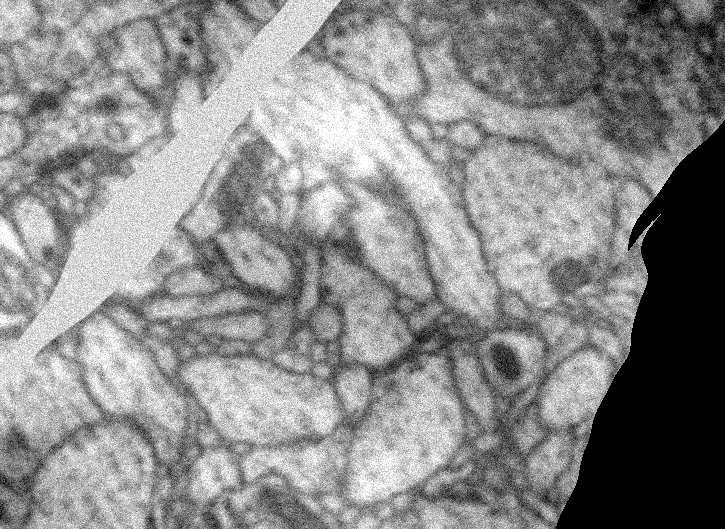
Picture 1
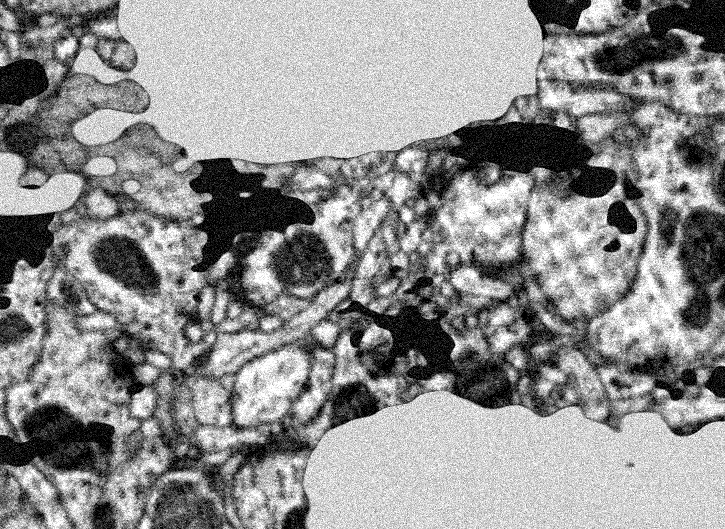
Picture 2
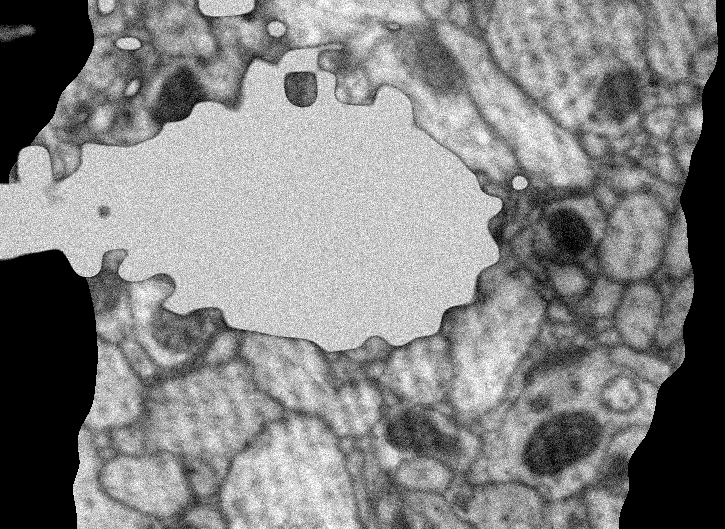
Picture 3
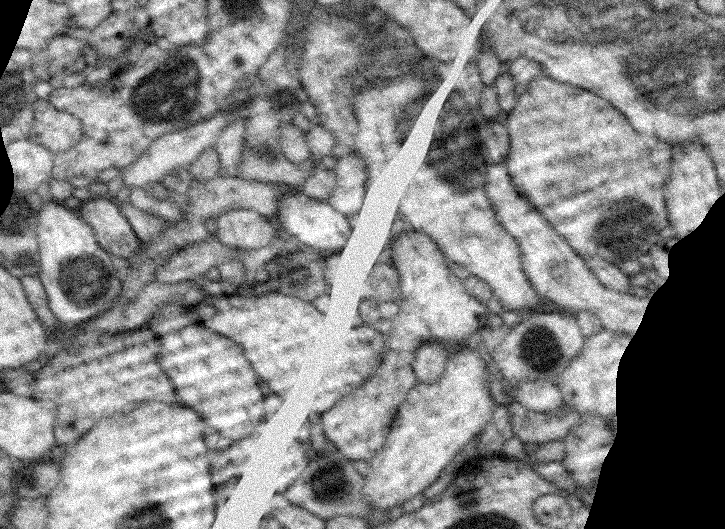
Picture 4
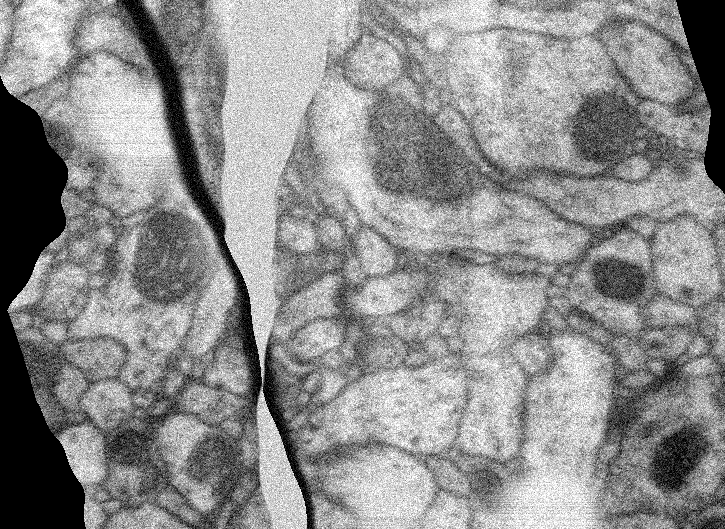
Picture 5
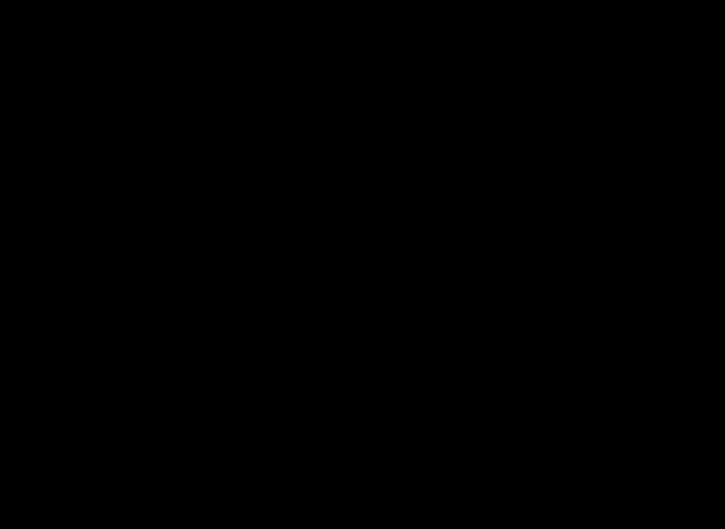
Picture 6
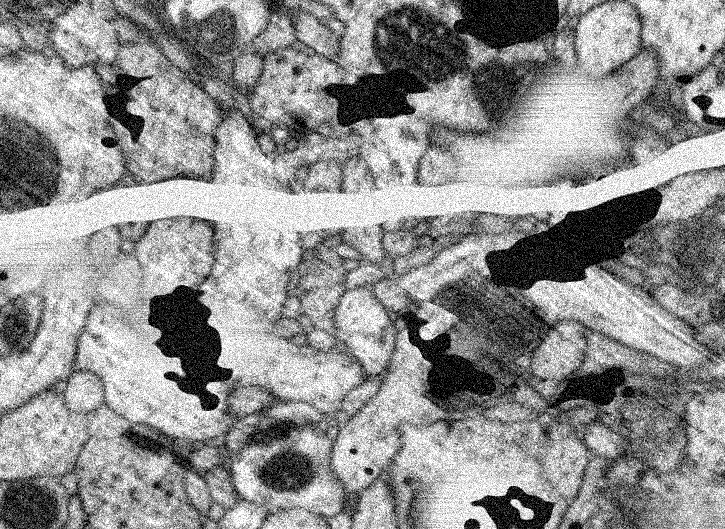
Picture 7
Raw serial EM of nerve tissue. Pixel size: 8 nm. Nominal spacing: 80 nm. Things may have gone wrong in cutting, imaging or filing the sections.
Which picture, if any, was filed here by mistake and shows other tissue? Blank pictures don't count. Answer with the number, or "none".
2

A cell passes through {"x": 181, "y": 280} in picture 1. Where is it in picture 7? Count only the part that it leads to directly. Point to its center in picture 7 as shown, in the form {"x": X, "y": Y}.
{"x": 323, "y": 185}

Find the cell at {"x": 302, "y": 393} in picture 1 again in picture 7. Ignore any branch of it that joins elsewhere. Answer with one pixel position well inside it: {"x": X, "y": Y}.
{"x": 258, "y": 249}

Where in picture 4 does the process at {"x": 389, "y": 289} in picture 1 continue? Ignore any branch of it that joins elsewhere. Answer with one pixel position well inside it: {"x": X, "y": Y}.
{"x": 436, "y": 306}

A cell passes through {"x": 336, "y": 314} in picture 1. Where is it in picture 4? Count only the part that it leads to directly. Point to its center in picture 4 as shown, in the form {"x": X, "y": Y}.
{"x": 379, "y": 283}

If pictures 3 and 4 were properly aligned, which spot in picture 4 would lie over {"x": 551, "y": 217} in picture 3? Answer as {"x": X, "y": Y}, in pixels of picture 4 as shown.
{"x": 534, "y": 322}

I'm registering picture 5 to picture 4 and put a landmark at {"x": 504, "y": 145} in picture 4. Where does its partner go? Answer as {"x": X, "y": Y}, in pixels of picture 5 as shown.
{"x": 459, "y": 121}

